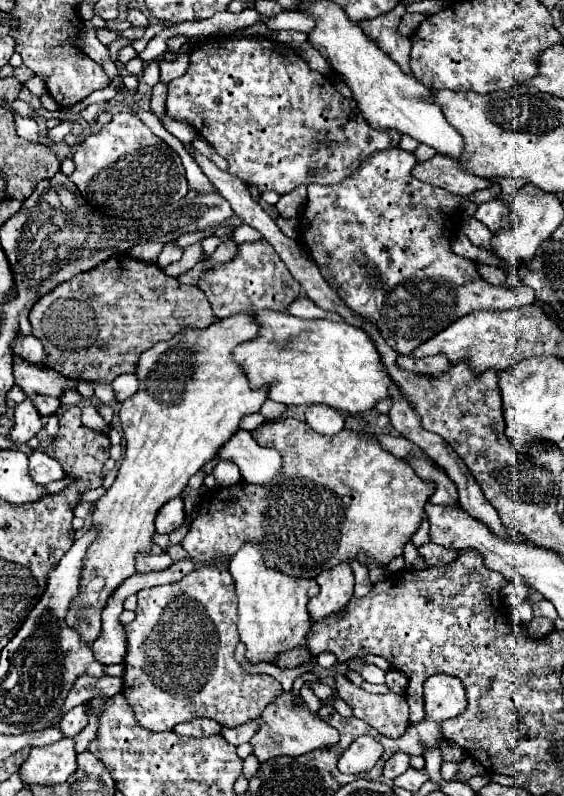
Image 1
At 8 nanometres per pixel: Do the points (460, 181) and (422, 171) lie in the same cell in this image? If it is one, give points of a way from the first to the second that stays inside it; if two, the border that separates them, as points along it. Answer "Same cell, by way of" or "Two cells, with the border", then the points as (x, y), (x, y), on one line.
Same cell, by way of (441, 180)

